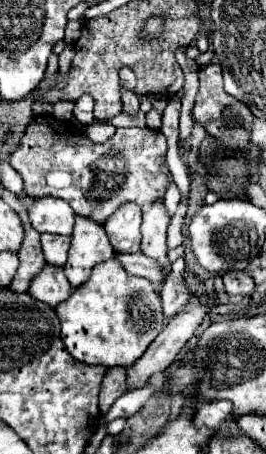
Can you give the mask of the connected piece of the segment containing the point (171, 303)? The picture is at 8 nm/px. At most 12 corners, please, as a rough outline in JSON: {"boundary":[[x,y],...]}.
{"boundary":[[182,269],[162,285],[160,297],[166,319],[174,317],[190,299]]}

